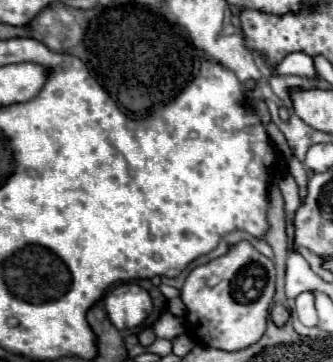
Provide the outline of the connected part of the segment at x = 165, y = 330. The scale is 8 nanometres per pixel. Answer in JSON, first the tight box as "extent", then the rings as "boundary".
{"extent":[154,312,184,340],"boundary":[[[164,312],[160,316],[160,320],[154,324],[154,334],[158,338],[168,338],[168,340],[174,340],[176,336],[180,336],[184,332],[184,322],[180,318],[176,318],[174,314],[170,312]]]}

